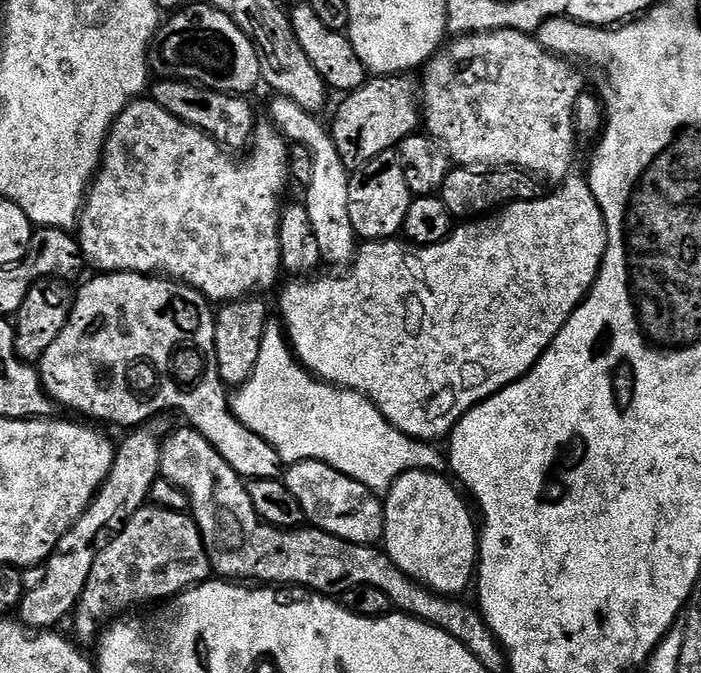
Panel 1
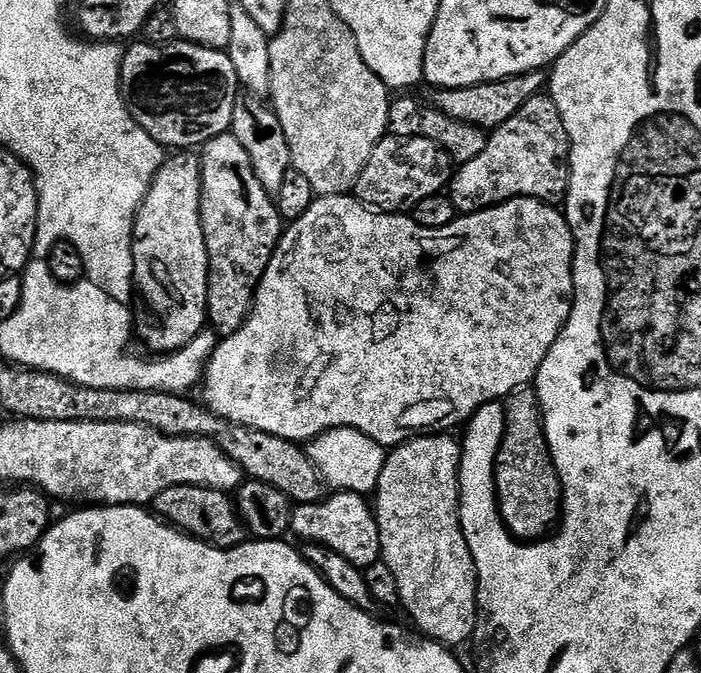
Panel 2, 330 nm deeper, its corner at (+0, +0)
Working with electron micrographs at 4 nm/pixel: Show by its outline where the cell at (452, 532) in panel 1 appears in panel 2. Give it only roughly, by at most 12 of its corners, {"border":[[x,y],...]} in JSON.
{"border":[[452,434],[387,453],[380,555],[415,627],[476,633]]}

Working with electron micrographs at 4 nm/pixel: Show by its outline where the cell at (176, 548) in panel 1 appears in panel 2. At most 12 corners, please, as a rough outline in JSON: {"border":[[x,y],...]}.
{"border":[[170,486],[155,515],[198,540],[237,548],[250,533],[227,492]]}

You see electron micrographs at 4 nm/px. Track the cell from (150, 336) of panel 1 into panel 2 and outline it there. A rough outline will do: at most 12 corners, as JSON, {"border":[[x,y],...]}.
{"border":[[172,154],[132,227],[156,354],[208,324],[196,154]]}

